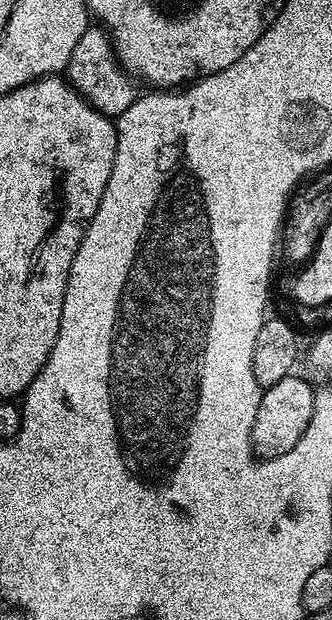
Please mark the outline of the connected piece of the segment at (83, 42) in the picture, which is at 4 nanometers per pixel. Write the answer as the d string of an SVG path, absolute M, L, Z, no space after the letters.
M98 24L89 25L77 41L64 77L89 106L111 120L117 120L121 114L128 112L128 108L140 94L140 90L134 87L135 79L118 65L118 55L114 52L109 34Z

